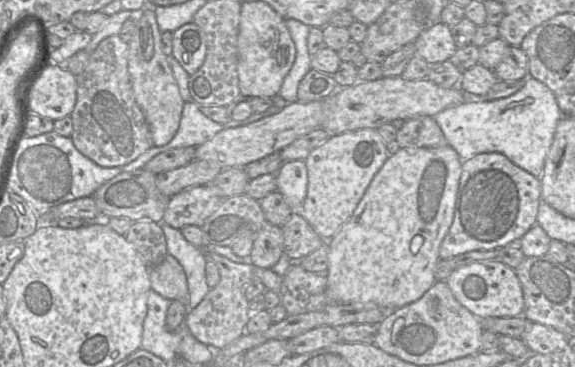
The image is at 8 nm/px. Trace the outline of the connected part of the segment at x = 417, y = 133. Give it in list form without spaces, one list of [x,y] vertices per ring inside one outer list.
[[[418,116],[405,120],[403,126],[397,130],[396,141],[400,148],[438,148],[448,145],[447,140],[430,116]]]

